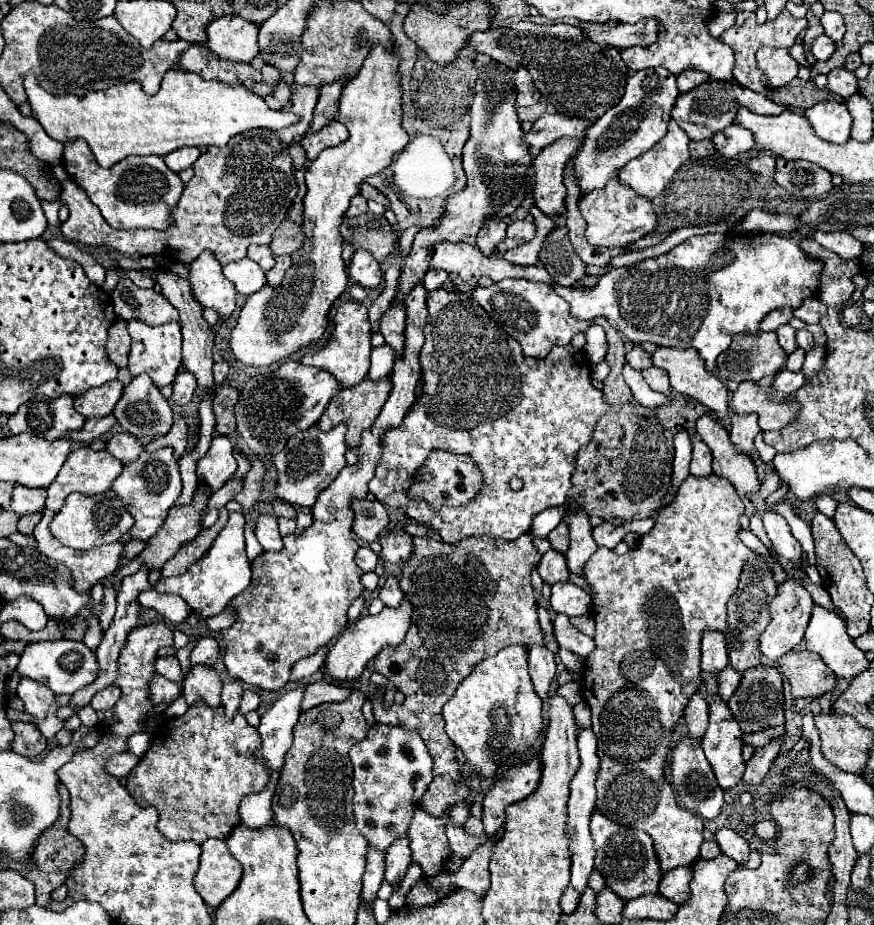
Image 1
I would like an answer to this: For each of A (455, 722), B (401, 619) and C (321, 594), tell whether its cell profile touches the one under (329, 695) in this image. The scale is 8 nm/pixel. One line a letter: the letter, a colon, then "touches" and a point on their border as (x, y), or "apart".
A: apart
B: touches (339, 681)
C: apart

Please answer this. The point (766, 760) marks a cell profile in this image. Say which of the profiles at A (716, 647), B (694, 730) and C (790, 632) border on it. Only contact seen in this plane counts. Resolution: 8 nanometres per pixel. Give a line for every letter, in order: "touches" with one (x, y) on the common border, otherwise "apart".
A: apart
B: apart
C: apart

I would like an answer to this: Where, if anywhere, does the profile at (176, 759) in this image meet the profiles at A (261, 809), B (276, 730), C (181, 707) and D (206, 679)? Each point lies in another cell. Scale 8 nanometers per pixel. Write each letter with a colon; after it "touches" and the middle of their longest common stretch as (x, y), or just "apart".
A: touches (251, 794)
B: touches (258, 749)
C: touches (179, 716)
D: touches (205, 703)

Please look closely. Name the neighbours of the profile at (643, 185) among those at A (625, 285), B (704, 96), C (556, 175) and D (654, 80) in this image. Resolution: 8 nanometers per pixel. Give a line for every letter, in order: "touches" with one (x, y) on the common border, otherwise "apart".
A: apart
B: touches (681, 128)
C: apart
D: touches (647, 150)

